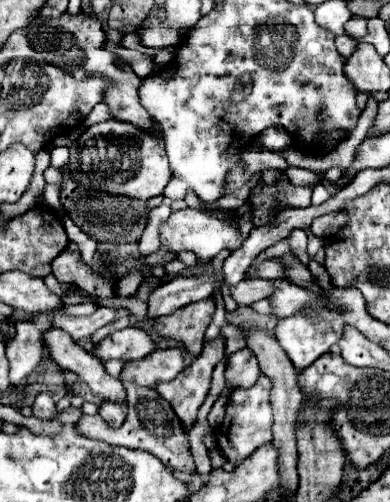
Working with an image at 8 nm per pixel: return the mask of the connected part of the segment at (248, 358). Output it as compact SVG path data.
M248 348L238 350L228 358L226 364L226 388L230 390L250 388L252 384L256 384L258 374L260 374L260 366L254 352Z

